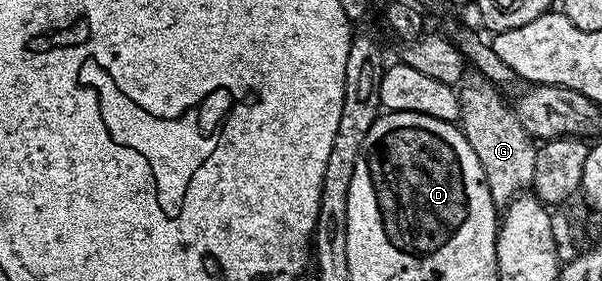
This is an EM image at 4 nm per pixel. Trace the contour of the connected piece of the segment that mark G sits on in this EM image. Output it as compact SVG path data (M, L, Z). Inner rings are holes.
M474 71L463 74L457 86L461 102L461 128L473 155L485 171L489 195L496 207L506 207L513 198L531 189L536 142L519 122L514 108L499 98L500 90L485 75Z

